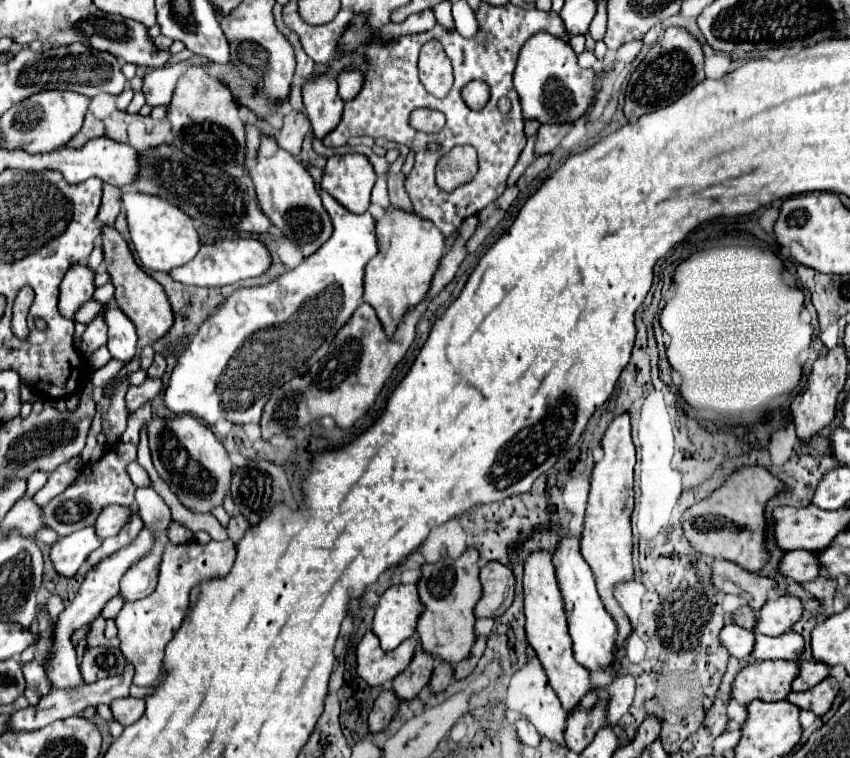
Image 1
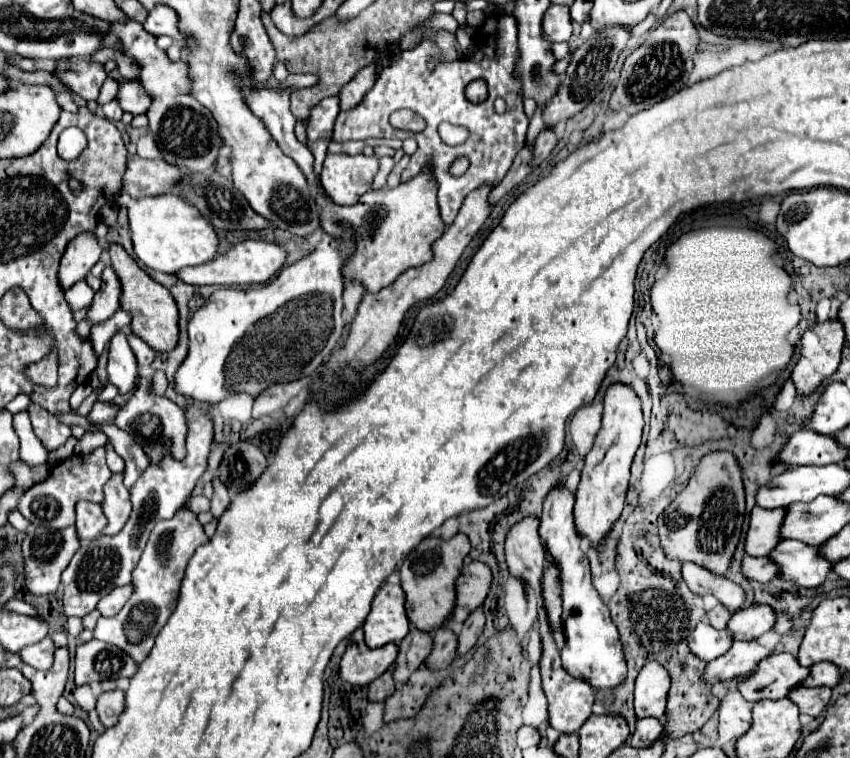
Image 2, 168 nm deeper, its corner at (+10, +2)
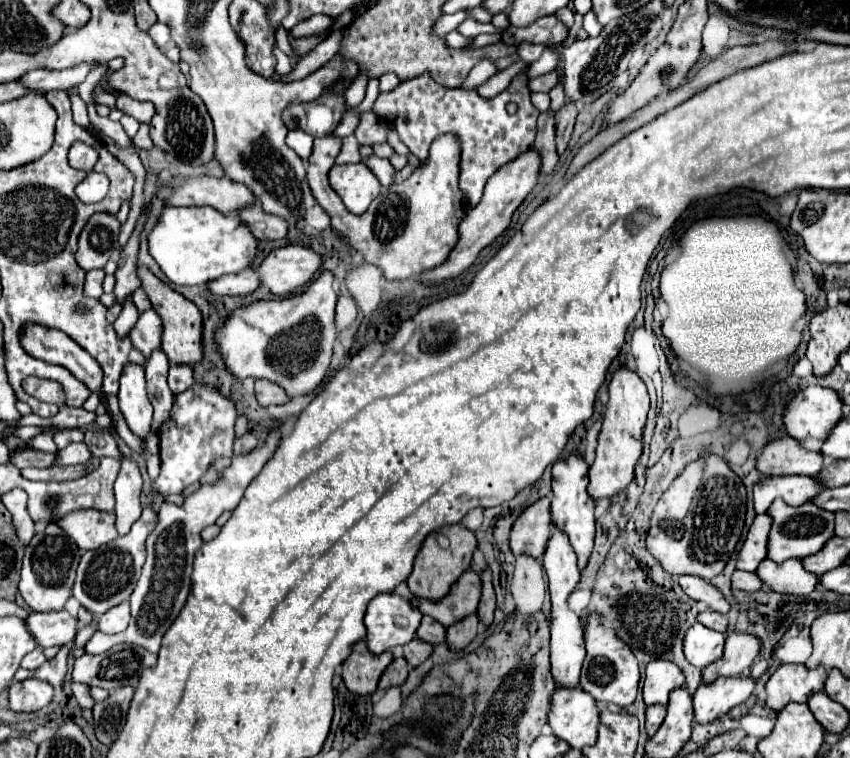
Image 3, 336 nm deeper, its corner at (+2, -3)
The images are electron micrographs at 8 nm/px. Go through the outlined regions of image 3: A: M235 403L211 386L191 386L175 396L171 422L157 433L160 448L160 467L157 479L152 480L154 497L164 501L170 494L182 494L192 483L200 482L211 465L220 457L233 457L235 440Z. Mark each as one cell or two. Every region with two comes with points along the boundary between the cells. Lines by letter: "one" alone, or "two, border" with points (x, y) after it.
A: one

